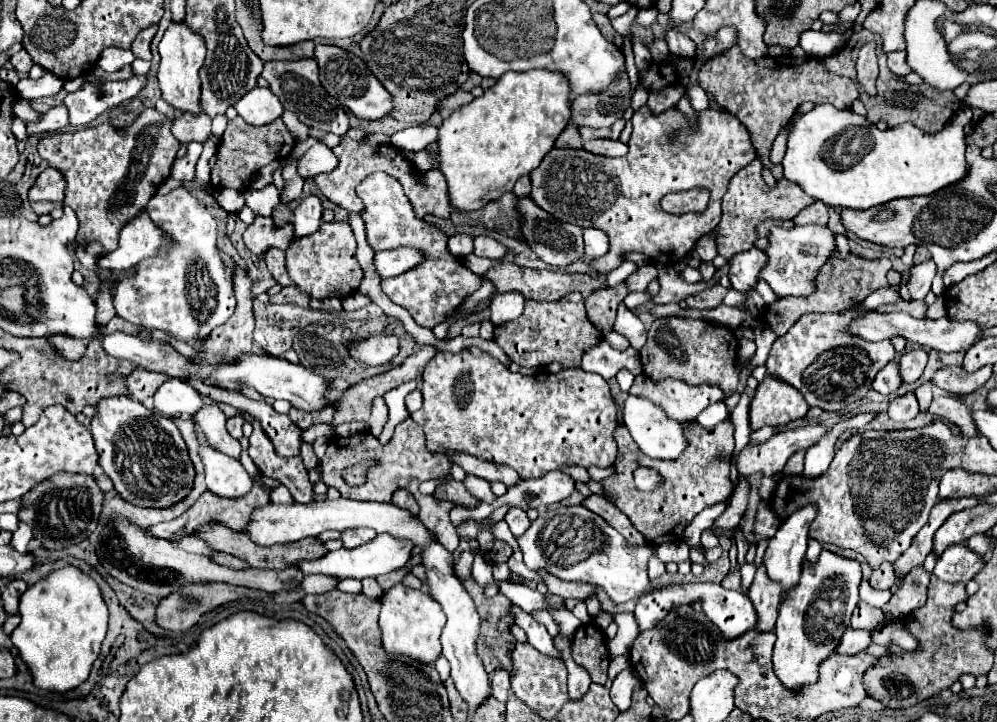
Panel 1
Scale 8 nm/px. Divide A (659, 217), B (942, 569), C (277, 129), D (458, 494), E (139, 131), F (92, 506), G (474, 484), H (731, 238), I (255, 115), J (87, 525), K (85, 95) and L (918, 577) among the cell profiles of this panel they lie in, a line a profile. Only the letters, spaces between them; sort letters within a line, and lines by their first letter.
A
B
C
D
E
F J
G
H
I
K
L

